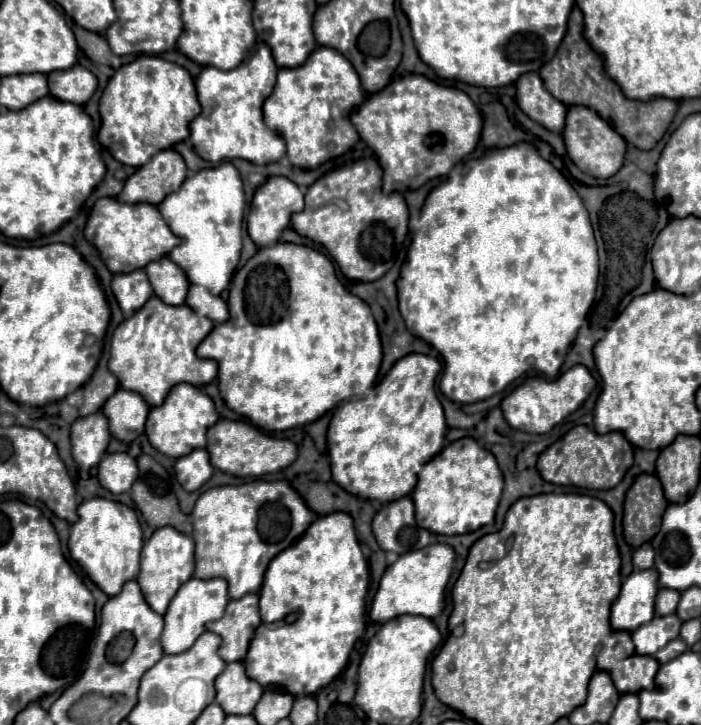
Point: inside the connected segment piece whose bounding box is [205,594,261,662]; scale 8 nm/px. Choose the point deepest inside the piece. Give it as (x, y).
(236, 628)

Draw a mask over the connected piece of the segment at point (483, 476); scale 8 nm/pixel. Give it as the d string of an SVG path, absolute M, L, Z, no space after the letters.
M461 438L461 440L455 440L449 444L443 442L444 447L439 456L433 456L421 470L419 470L419 480L417 480L417 486L411 494L413 498L413 504L415 504L415 518L417 518L417 524L421 528L427 528L429 532L435 532L435 534L465 534L465 532L473 532L477 530L479 526L485 526L485 524L491 524L493 518L495 518L495 510L497 510L497 504L499 504L499 498L501 498L501 490L503 490L503 474L499 470L499 464L495 460L495 456L485 450L483 446L477 444L477 440L473 438Z

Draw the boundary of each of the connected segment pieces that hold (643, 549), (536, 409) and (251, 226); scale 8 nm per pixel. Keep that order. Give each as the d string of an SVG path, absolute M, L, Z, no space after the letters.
M645 542L643 546L639 546L633 552L633 564L635 564L637 570L645 570L645 568L653 566L653 548L651 548L649 542Z
M577 364L553 380L537 378L537 376L527 378L509 396L503 398L501 410L503 410L503 416L509 422L509 426L523 430L523 432L531 432L531 434L545 434L555 424L559 424L565 416L575 412L593 388L595 388L595 378L591 376L591 372L585 366Z
M271 176L255 190L255 196L247 214L247 232L257 246L275 244L279 242L281 232L289 226L291 214L301 212L301 210L303 210L303 194L299 186L285 176Z

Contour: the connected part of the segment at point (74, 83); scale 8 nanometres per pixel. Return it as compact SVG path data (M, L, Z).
M75 64L73 68L63 72L51 72L47 74L47 78L49 78L51 96L79 106L83 106L97 88L95 74L81 64Z

